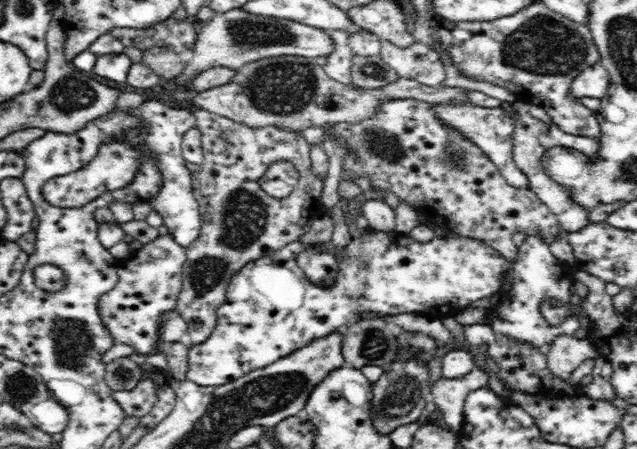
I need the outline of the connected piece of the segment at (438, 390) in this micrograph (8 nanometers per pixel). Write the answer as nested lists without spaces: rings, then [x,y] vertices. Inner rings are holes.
[[[475,365],[463,377],[437,380],[432,385],[431,400],[443,411],[443,421],[454,432],[461,429],[464,422],[464,402],[471,391],[488,386],[490,374]]]

